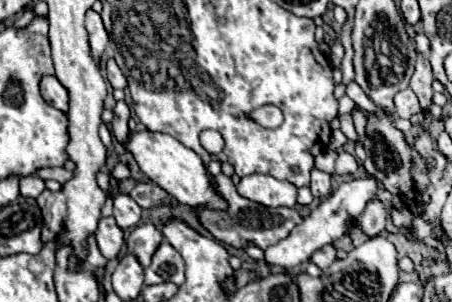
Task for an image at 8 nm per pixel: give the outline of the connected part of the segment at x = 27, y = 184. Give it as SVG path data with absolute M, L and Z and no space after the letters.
M25 176L19 182L19 192L25 198L37 198L43 190L45 190L45 182L41 178L37 178L37 176Z

